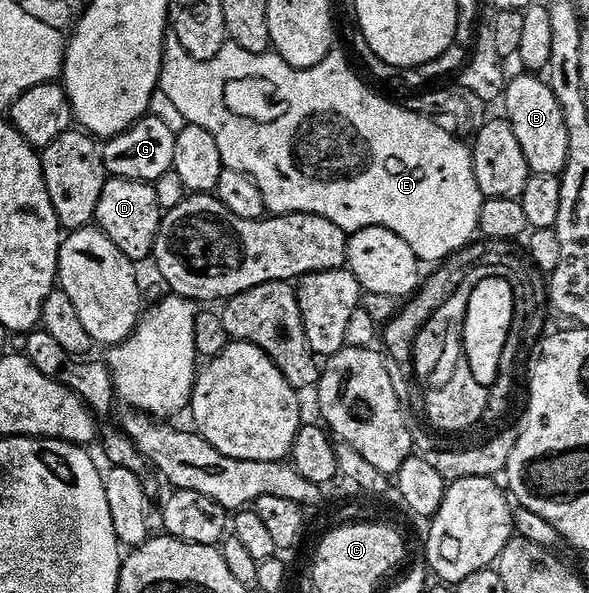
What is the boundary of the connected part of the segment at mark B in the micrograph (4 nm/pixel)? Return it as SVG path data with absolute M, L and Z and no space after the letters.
M521 72L509 79L504 91L506 111L504 117L509 122L512 132L516 132L516 140L520 140L520 152L524 152L524 160L531 174L561 175L568 156L568 128L564 128L564 116L560 112L560 104L556 104L556 96L552 96L552 88L541 77L530 72Z

